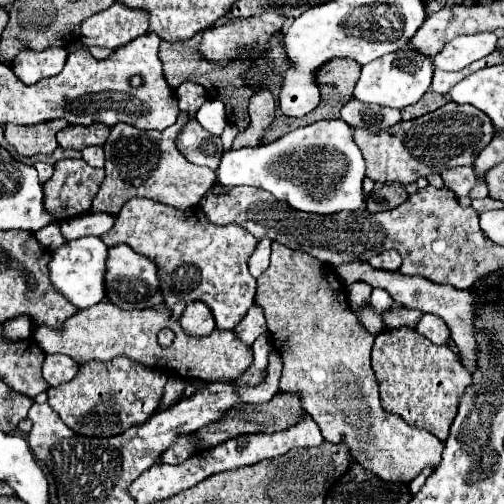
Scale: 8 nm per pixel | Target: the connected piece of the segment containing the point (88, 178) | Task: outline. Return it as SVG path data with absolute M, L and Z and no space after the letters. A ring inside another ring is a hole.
M61 159L61 161L57 161L53 177L43 185L43 193L45 193L43 205L45 205L47 213L57 217L59 221L89 213L103 177L105 177L105 169L89 167L89 165L85 165L83 159Z

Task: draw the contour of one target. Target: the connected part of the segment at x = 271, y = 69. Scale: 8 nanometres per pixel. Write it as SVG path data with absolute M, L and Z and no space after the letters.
M199 31L195 37L191 37L187 41L173 41L173 43L161 41L159 59L163 63L165 79L173 89L177 89L185 81L203 85L207 89L209 99L219 99L225 103L229 123L235 123L239 127L239 131L243 131L249 123L247 105L249 105L251 95L257 91L257 87L269 89L275 95L275 99L279 97L281 79L283 79L285 69L289 67L289 61L287 61L285 49L283 49L283 33L279 31L275 37L271 37L271 53L267 53L267 57L263 57L263 61L231 61L231 65L223 65L223 69L219 69L217 65L211 65L211 61L203 61L203 57L199 57L199 37L201 35L203 35L203 31Z

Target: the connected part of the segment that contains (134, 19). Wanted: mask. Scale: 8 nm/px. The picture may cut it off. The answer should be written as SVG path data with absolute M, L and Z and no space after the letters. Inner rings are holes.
M113 3L109 9L89 17L81 25L81 41L91 47L117 49L131 39L143 35L149 27L149 13L143 9L131 9L123 3Z

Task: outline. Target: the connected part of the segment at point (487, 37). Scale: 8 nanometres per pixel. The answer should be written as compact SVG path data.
M475 33L475 35L457 37L449 41L443 47L443 51L435 57L435 65L437 69L443 71L461 71L473 61L495 51L495 43L497 43L495 33Z

